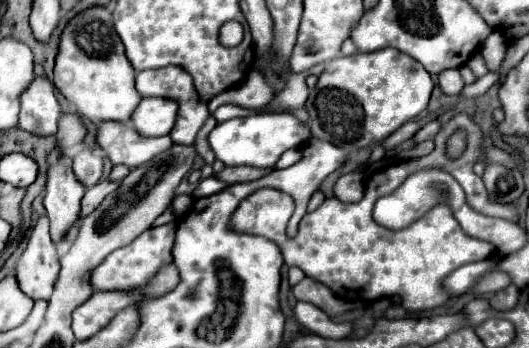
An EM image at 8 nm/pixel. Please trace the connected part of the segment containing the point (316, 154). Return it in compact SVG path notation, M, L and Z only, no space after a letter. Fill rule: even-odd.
M311 138L311 140L301 148L301 160L299 160L299 162L295 162L293 166L289 166L289 168L285 168L285 170L277 170L277 168L275 168L269 176L259 178L259 180L255 180L255 182L249 182L249 184L247 184L247 190L249 190L249 192L247 192L245 196L249 196L251 192L255 192L255 190L259 190L259 188L265 188L265 186L275 186L277 190L283 190L283 192L287 192L289 196L293 196L293 200L295 200L295 212L293 212L293 216L291 216L291 220L289 220L289 224L287 224L287 236L295 236L298 232L301 218L303 218L305 212L307 212L307 202L309 202L309 198L319 190L321 182L323 182L331 172L335 172L337 168L340 168L346 160L347 154L341 146L335 146L335 144L325 142L325 140L319 140L319 138Z

